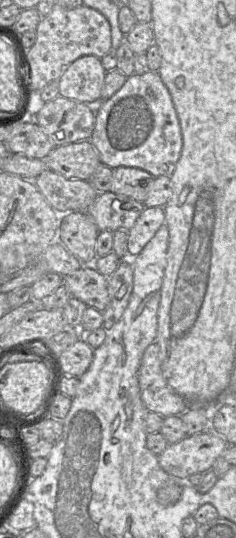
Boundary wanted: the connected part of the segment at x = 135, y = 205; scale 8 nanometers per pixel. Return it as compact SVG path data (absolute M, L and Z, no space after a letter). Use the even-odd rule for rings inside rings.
M107 191L99 193L85 212L93 218L100 231L115 232L131 229L144 209L140 201Z

